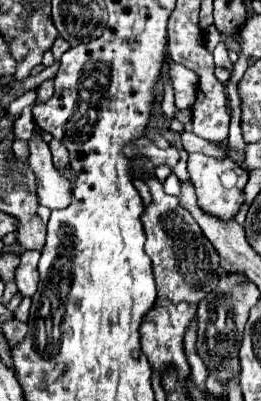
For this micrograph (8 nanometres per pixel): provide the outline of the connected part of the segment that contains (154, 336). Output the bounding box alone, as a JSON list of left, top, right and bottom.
[140,174,222,380]

